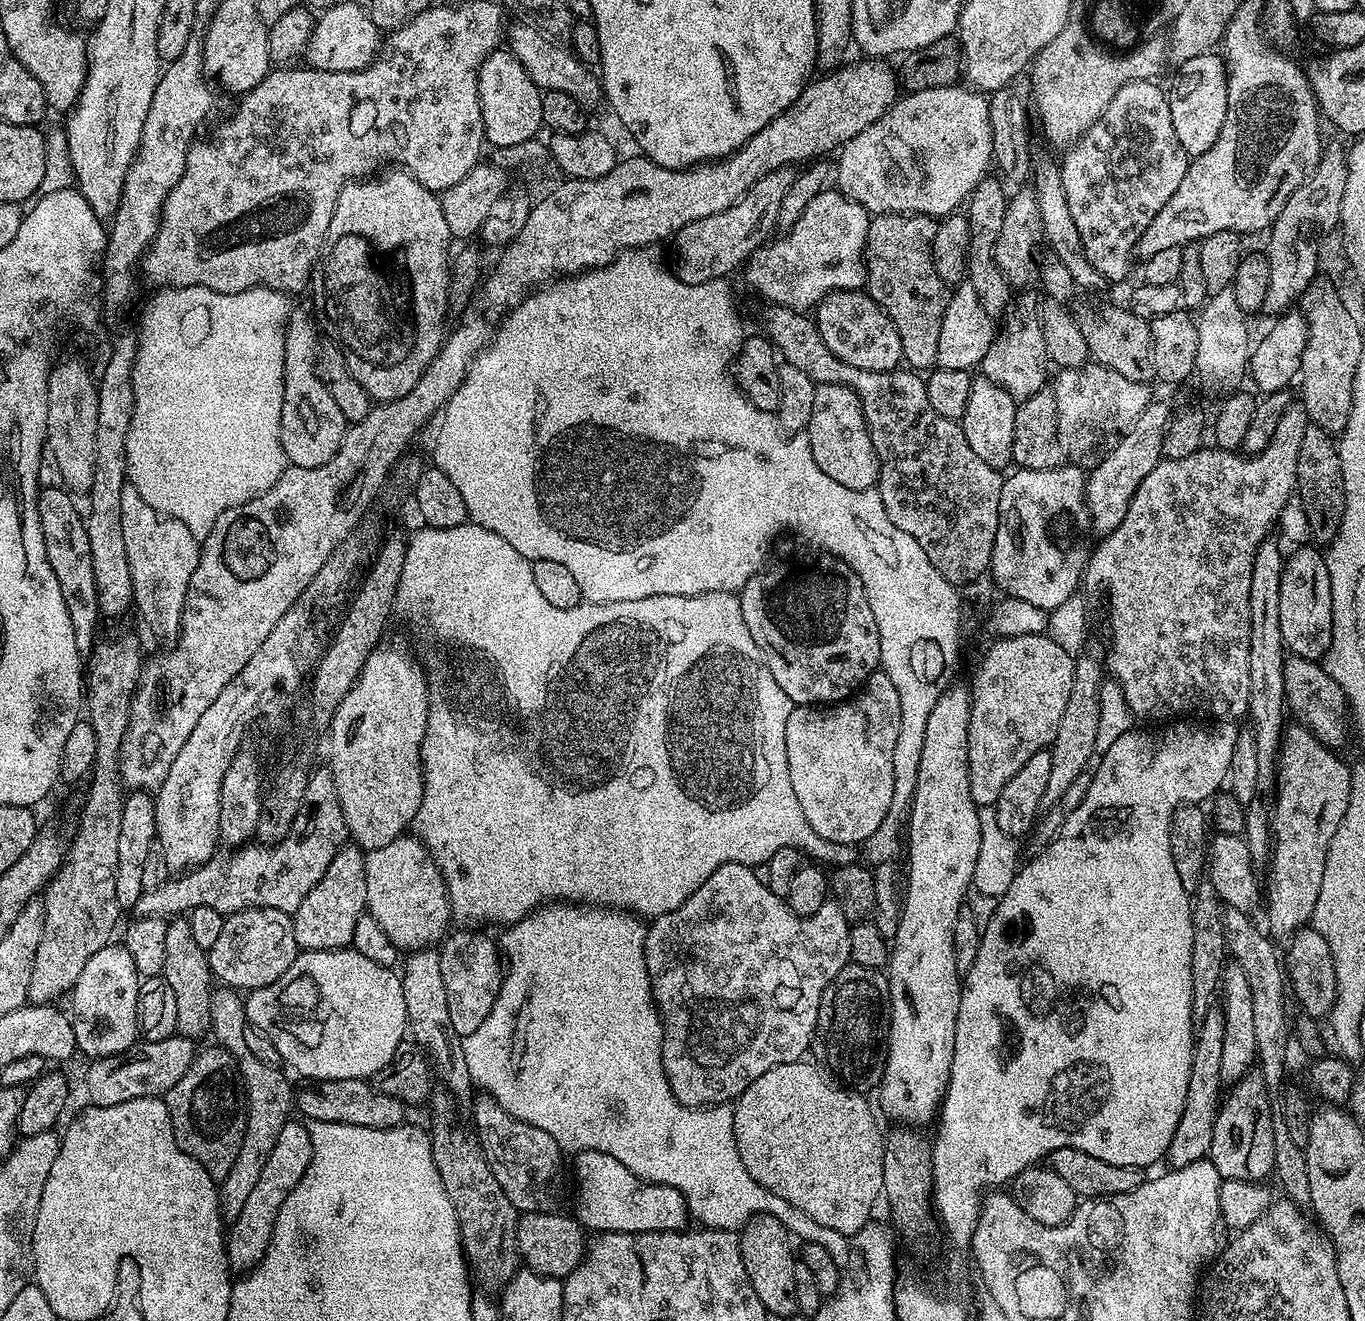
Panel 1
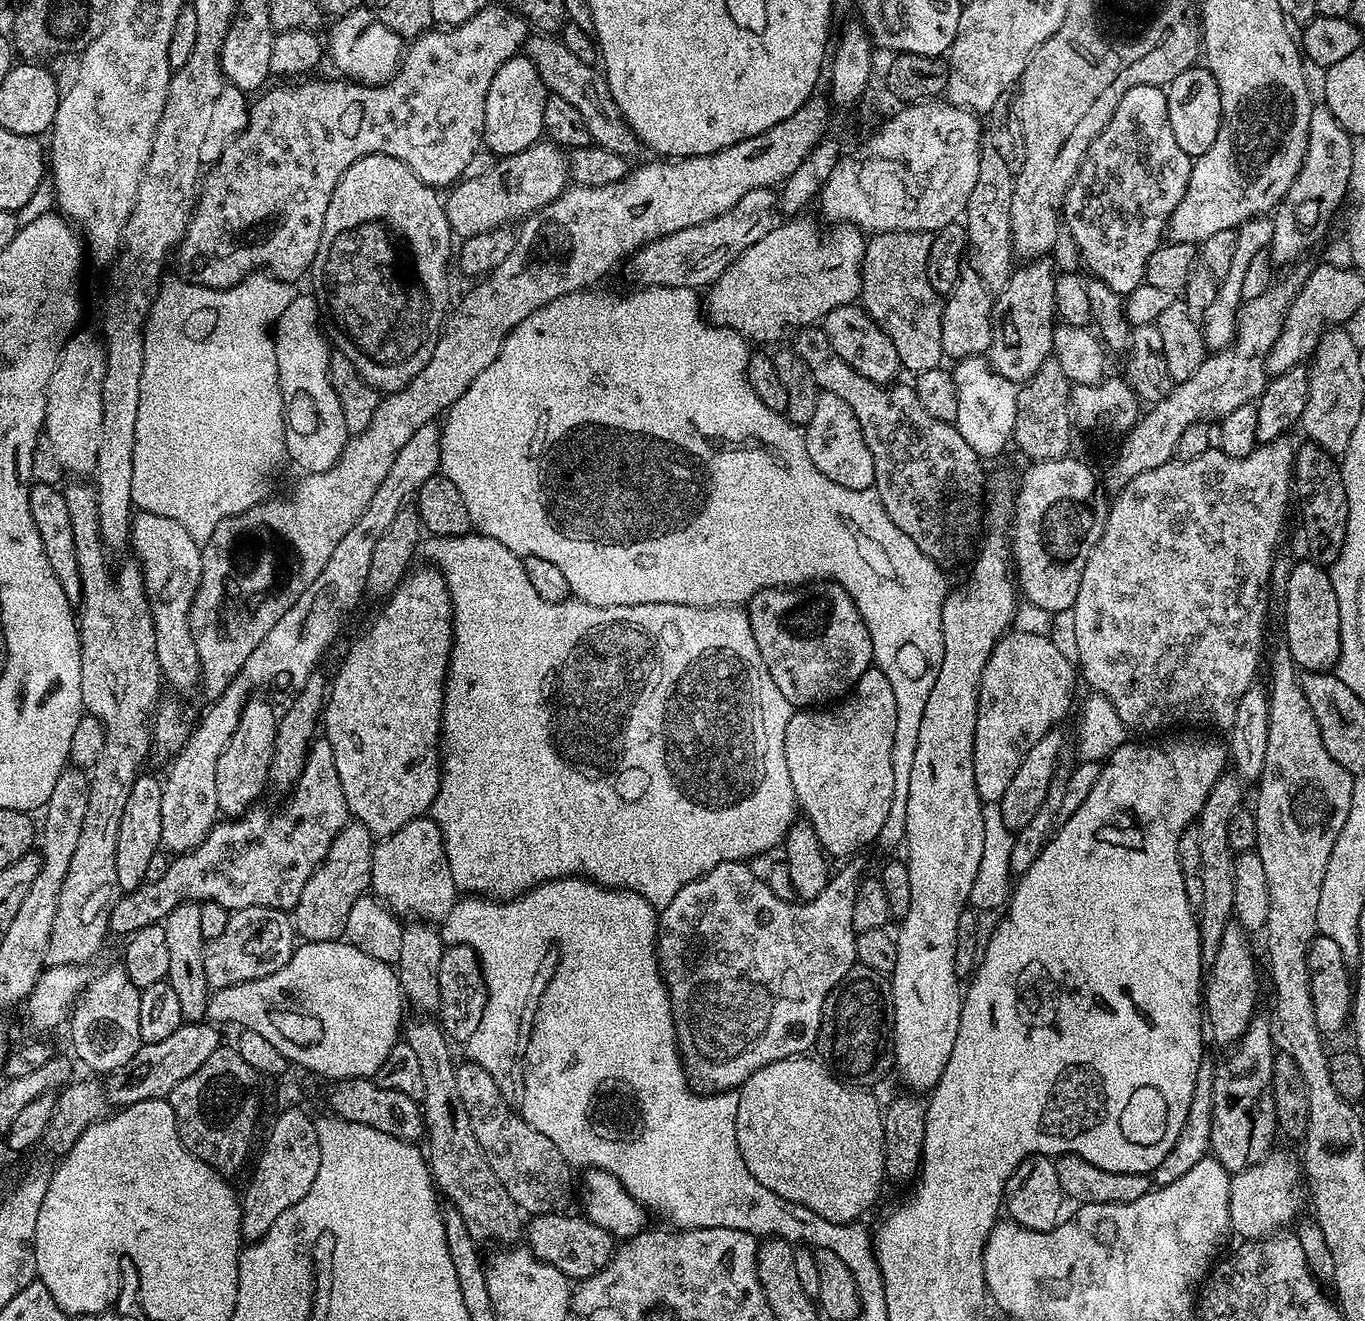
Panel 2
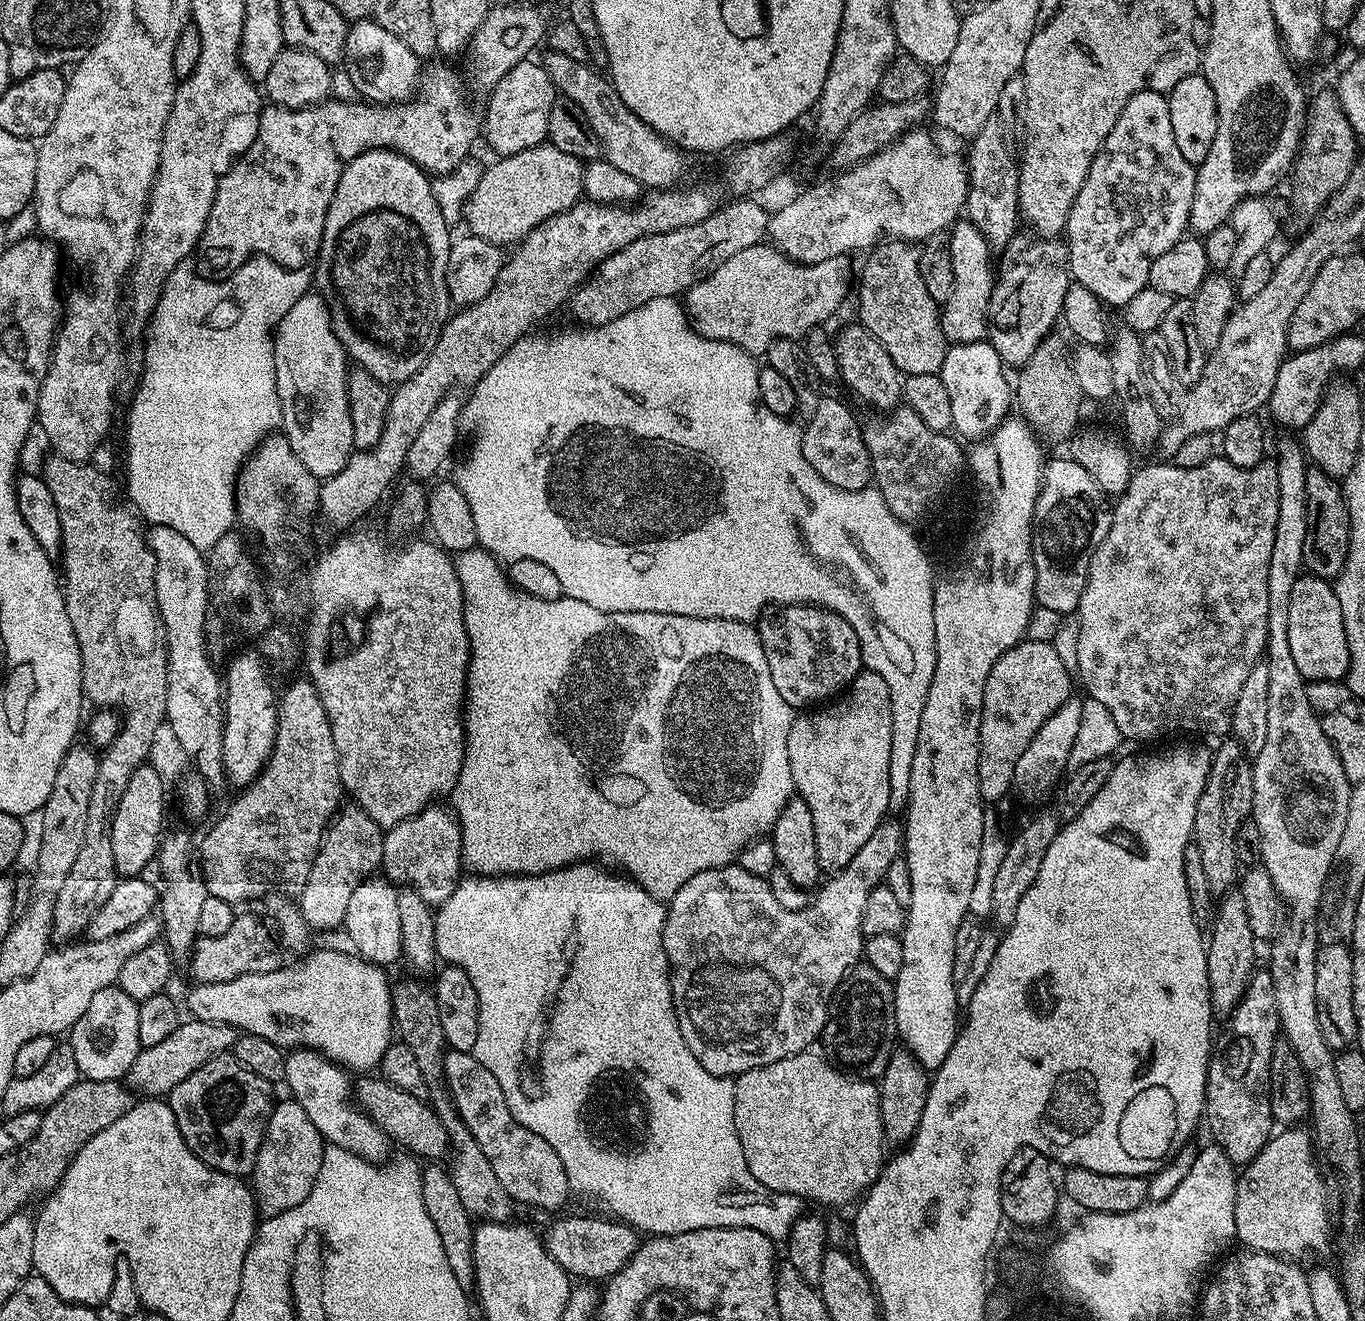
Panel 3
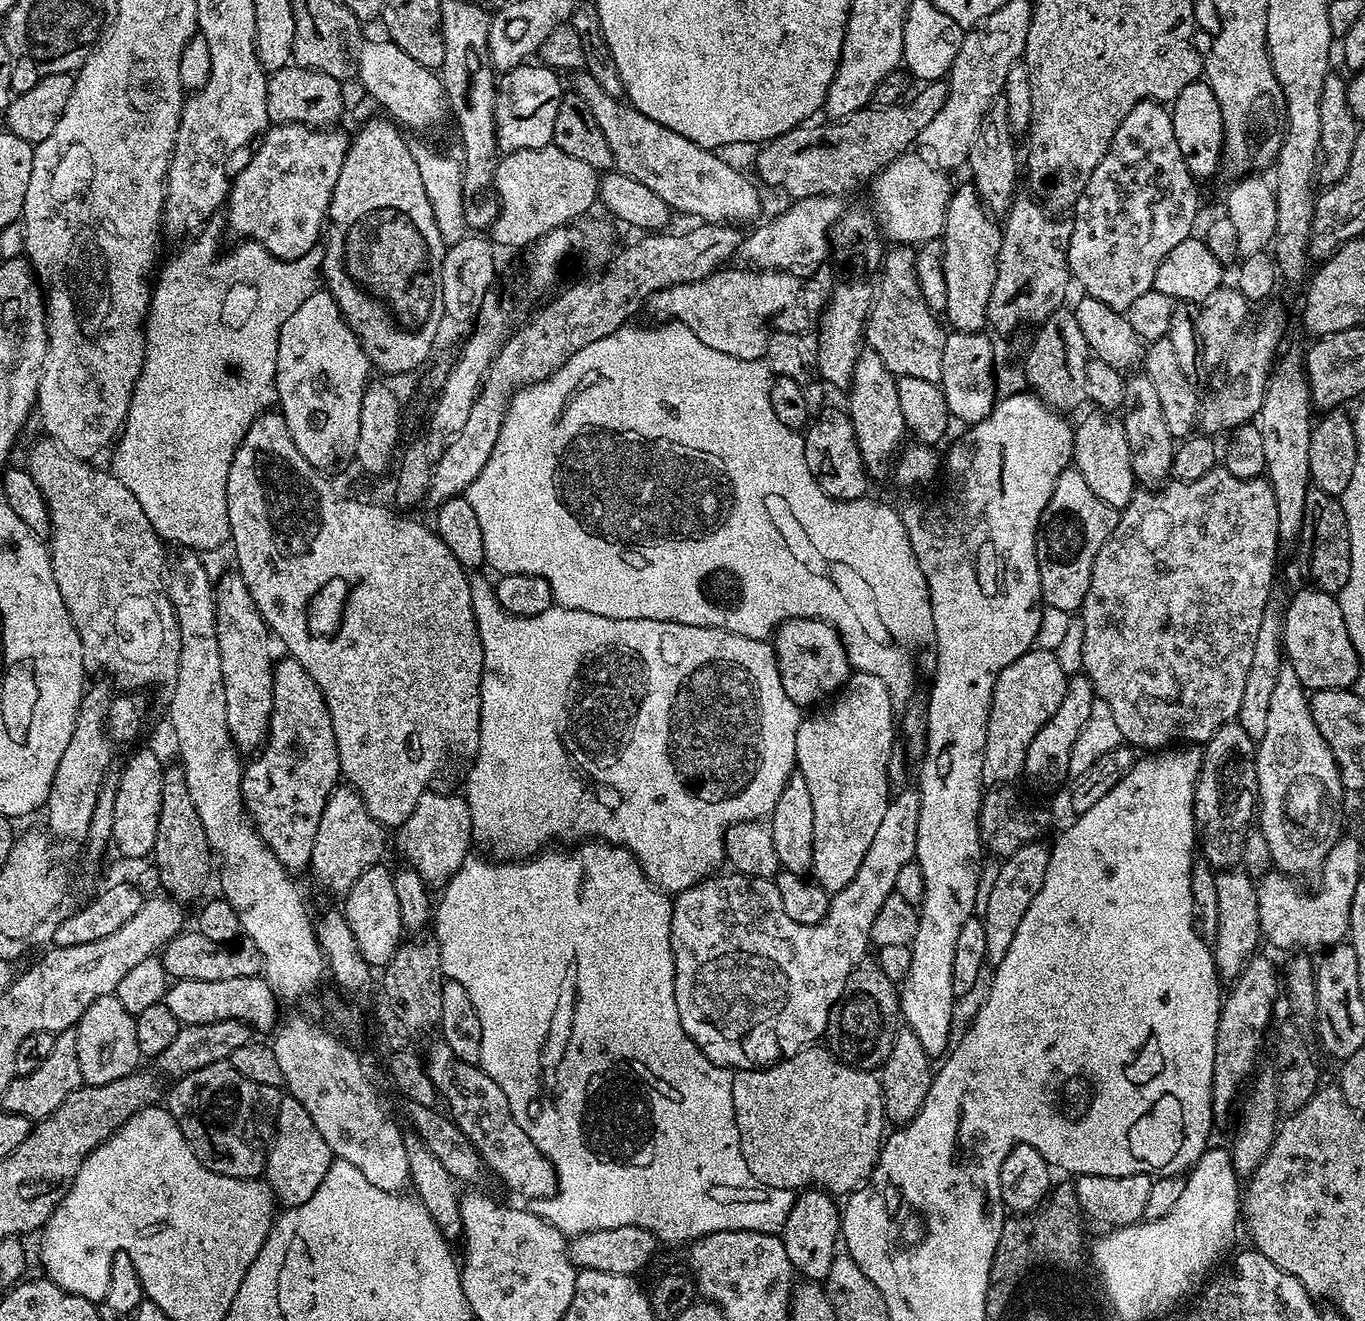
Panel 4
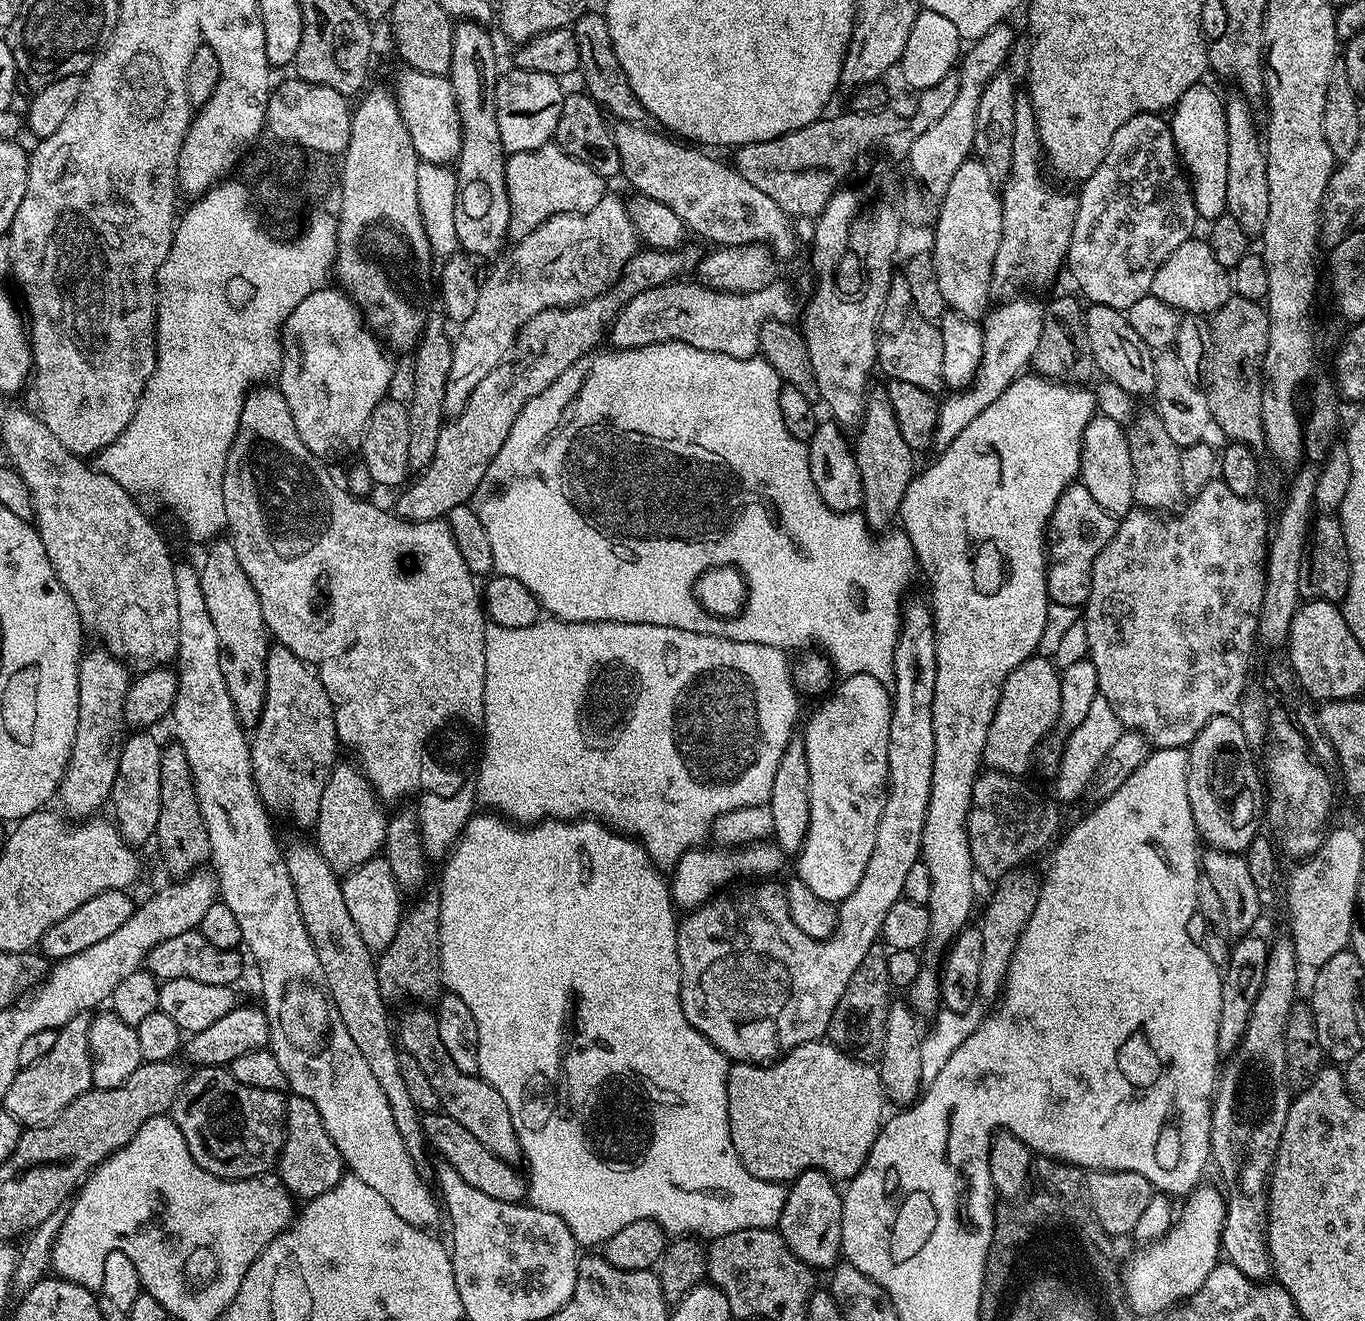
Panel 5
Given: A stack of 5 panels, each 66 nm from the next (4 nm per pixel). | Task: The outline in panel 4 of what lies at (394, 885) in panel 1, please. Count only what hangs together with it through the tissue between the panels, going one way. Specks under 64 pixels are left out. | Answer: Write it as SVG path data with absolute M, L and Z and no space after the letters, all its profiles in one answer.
M429 790L422 794L422 798L418 798L414 814L406 818L395 836L396 848L404 855L403 863L414 869L425 884L440 890L450 882L450 878L454 878L454 874L458 874L464 861L469 859L468 847L474 844L472 811L463 795L447 796L444 792Z

